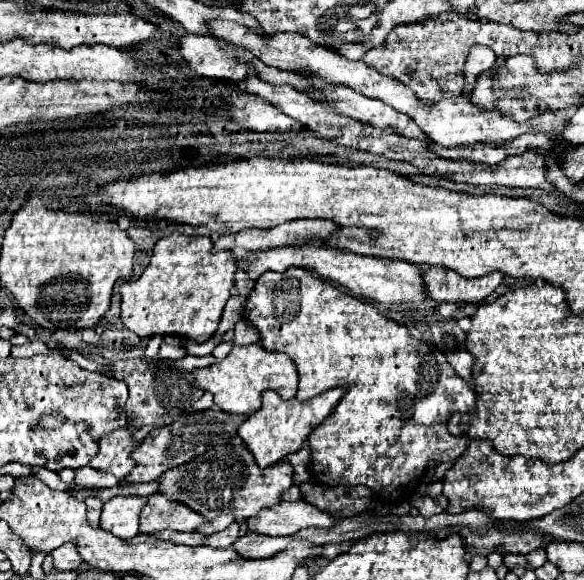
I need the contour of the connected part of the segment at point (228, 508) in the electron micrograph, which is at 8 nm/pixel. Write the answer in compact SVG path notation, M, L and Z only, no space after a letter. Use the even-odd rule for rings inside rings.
M220 444L190 460L188 464L166 470L162 476L158 476L158 482L160 494L168 494L168 498L174 502L184 502L206 520L230 514L240 522L280 502L282 492L292 486L292 466L288 462L280 462L262 470L256 466L254 456L246 446Z

